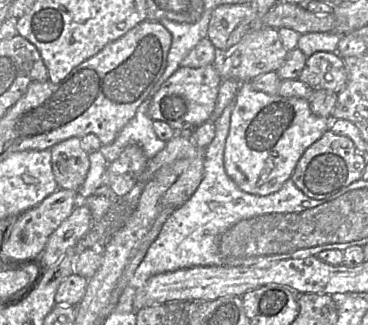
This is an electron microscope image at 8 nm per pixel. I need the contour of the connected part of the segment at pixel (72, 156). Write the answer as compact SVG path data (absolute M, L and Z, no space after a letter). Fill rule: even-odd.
M69 138L53 146L51 165L59 189L78 191L90 167L89 155L81 147L81 138Z

